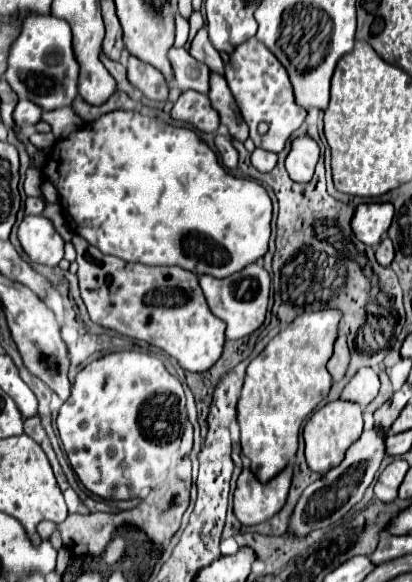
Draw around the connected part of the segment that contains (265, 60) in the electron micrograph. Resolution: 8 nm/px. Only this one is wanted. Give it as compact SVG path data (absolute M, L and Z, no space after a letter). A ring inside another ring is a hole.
M253 37L253 39L247 39L245 43L241 43L241 47L237 47L237 51L233 51L233 55L229 57L229 63L225 65L225 79L239 105L243 119L249 125L255 147L279 153L285 147L285 141L291 137L291 133L307 117L307 111L301 105L297 105L297 101L295 101L293 85L289 81L285 67L277 61L277 57L263 43L259 43ZM259 121L269 123L269 133L265 133L265 135L257 133Z

